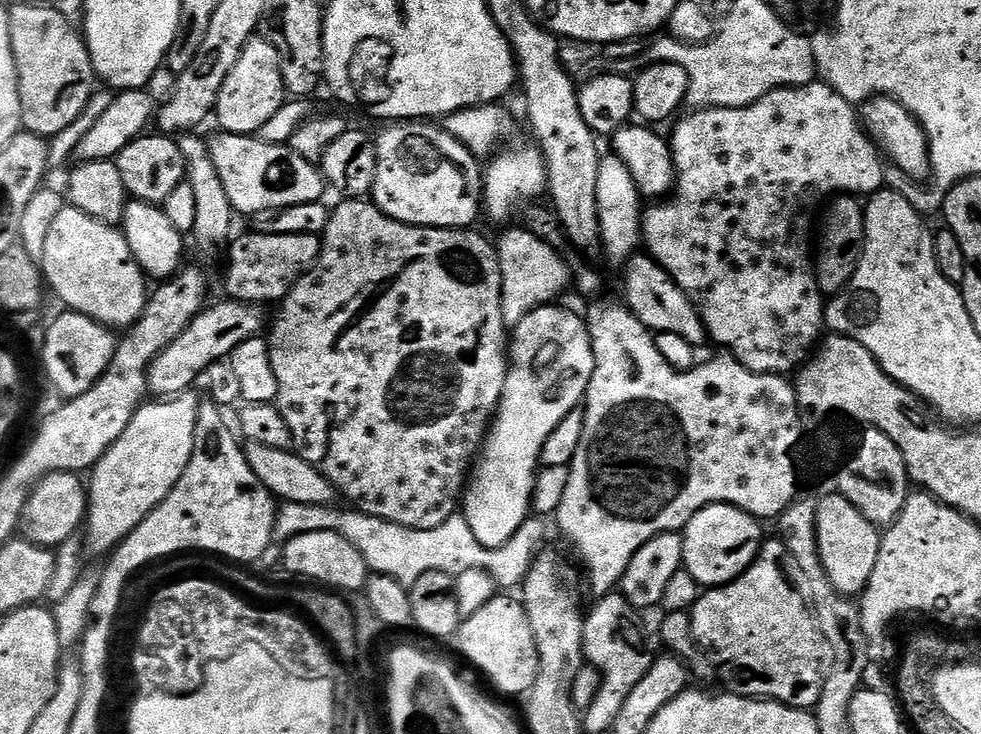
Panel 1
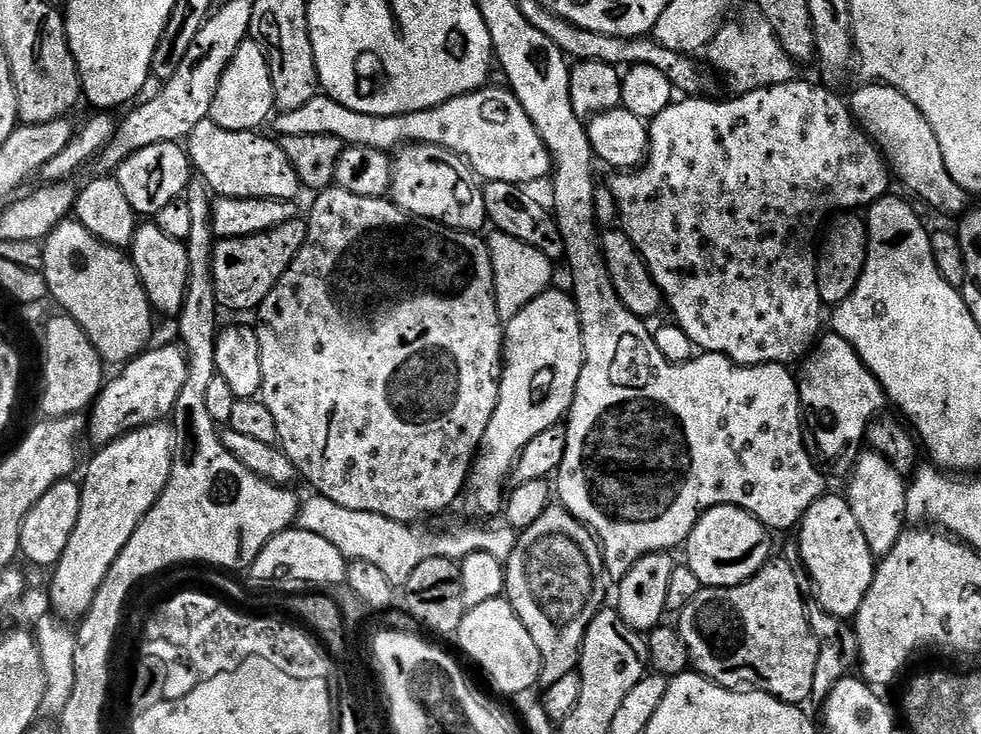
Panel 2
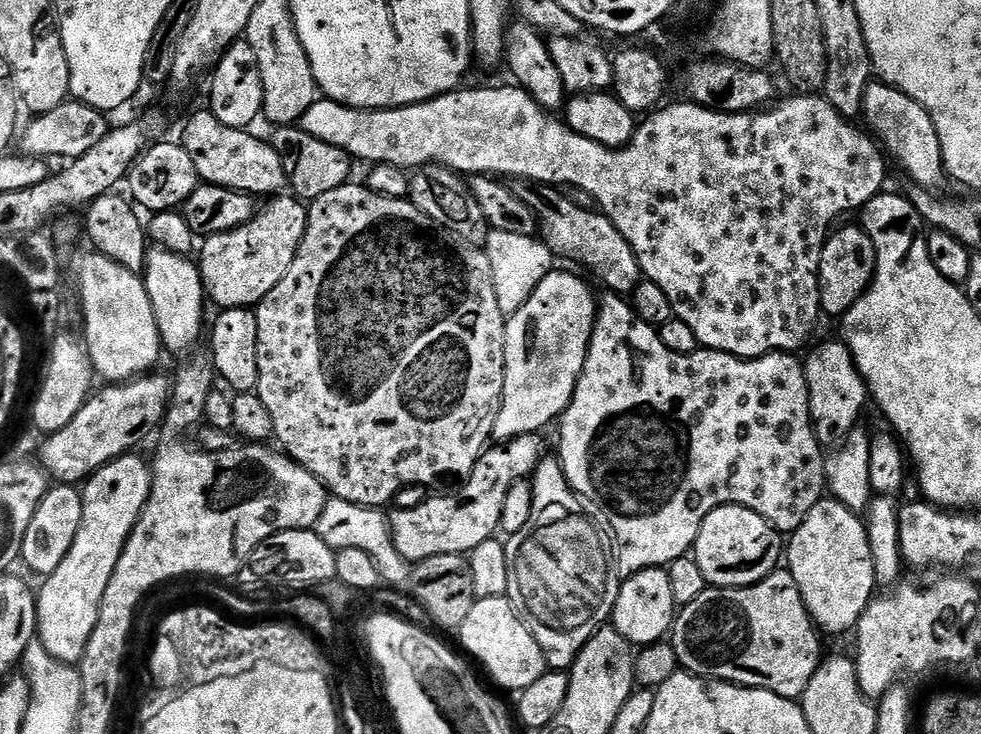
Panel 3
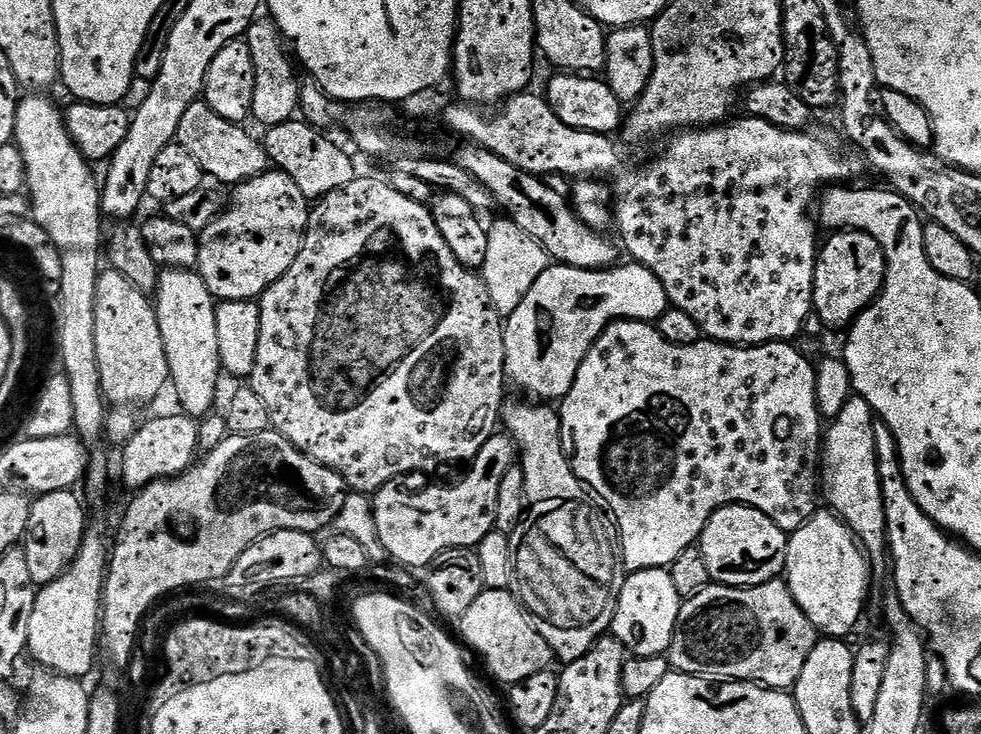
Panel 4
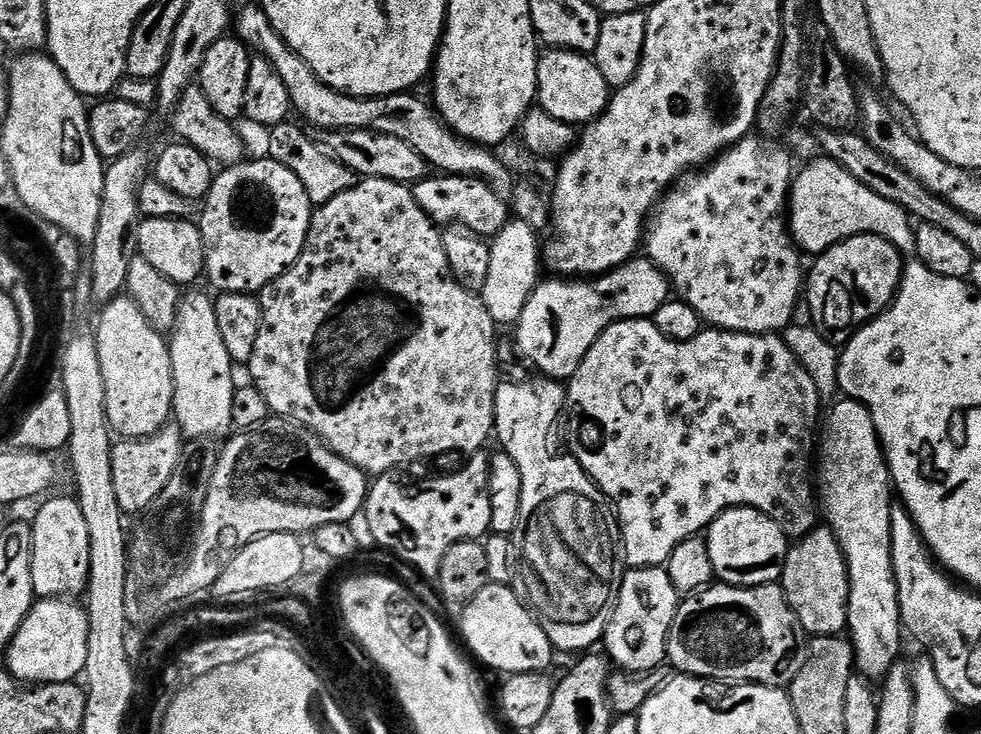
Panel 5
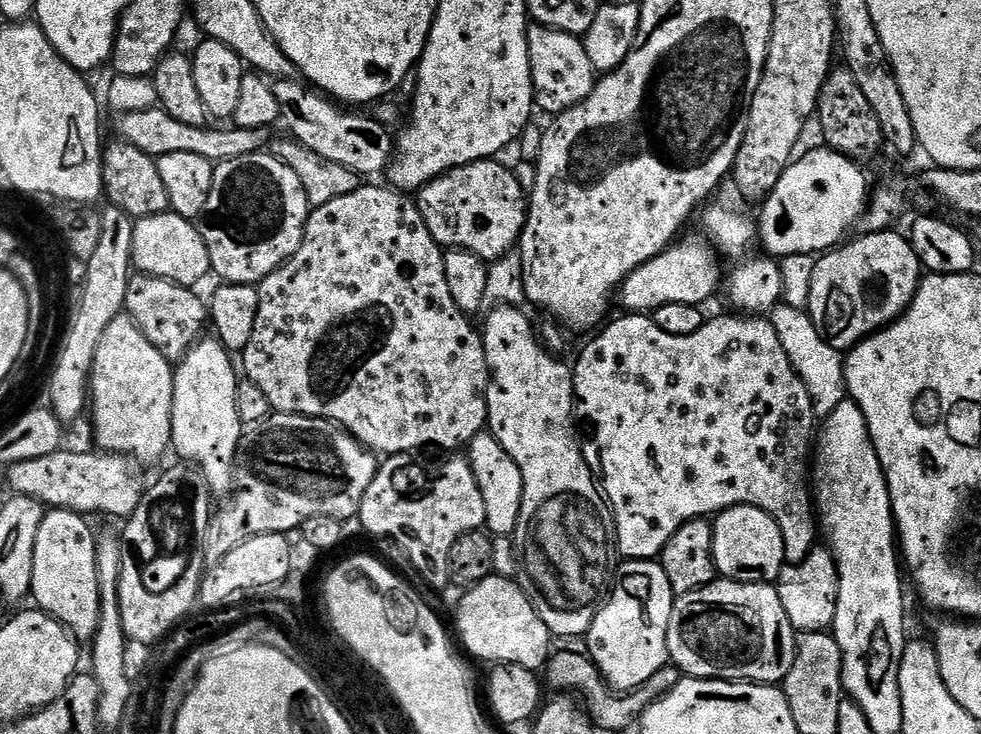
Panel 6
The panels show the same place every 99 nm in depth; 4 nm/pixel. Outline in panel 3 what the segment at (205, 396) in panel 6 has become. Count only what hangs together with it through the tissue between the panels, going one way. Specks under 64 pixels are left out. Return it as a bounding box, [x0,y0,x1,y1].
[142,247,206,353]

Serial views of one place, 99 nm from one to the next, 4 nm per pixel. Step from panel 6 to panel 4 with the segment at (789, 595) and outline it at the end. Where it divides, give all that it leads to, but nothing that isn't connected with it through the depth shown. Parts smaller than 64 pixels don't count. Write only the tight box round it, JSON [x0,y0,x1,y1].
[782,510,870,638]

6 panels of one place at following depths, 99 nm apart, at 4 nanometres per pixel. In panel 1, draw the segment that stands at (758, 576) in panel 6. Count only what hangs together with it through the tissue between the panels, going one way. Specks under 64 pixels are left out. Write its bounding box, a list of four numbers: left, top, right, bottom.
[682,504,765,586]

